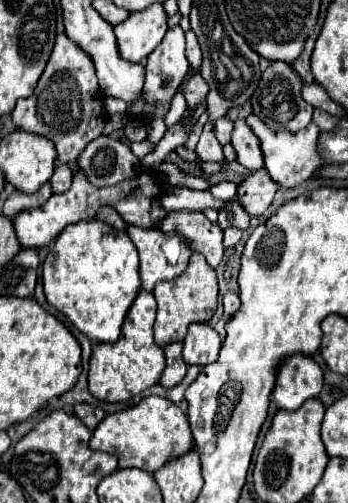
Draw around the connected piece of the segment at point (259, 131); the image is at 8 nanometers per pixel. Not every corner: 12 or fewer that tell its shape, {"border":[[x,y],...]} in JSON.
{"border":[[255,114],[245,122],[261,140],[271,178],[295,188],[325,162],[319,126],[273,132]]}

